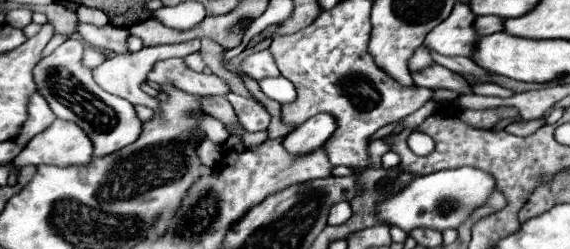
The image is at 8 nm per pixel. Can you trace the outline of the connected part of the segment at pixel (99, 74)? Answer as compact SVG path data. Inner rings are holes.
M188 40L188 42L180 42L180 44L166 44L166 46L146 46L146 48L138 50L138 52L126 52L126 54L120 54L120 56L112 56L102 66L94 68L92 72L94 72L94 80L106 92L124 98L134 106L144 104L144 106L148 106L152 110L158 110L158 98L152 98L152 96L144 94L140 90L140 84L146 82L146 78L148 78L148 74L154 68L156 62L168 60L168 58L184 58L184 56L188 56L192 52L198 52L198 50L200 50L200 40Z

